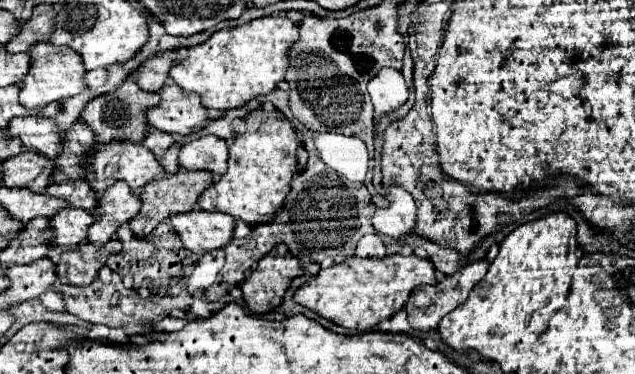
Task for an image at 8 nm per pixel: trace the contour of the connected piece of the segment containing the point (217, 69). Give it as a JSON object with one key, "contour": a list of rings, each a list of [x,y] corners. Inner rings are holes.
{"contour":[[[262,16],[248,24],[222,28],[206,42],[190,46],[188,56],[170,68],[170,82],[178,84],[186,94],[198,94],[204,108],[230,110],[238,108],[254,96],[268,94],[284,80],[288,50],[298,40],[298,28],[282,16]]]}

